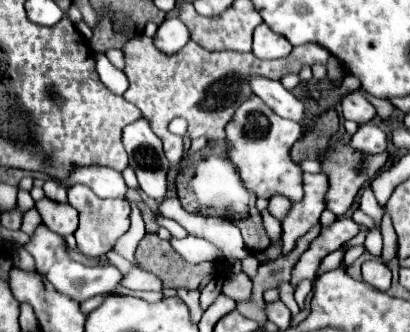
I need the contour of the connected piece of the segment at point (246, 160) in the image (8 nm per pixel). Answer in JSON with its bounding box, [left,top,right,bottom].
[226,96,302,202]

